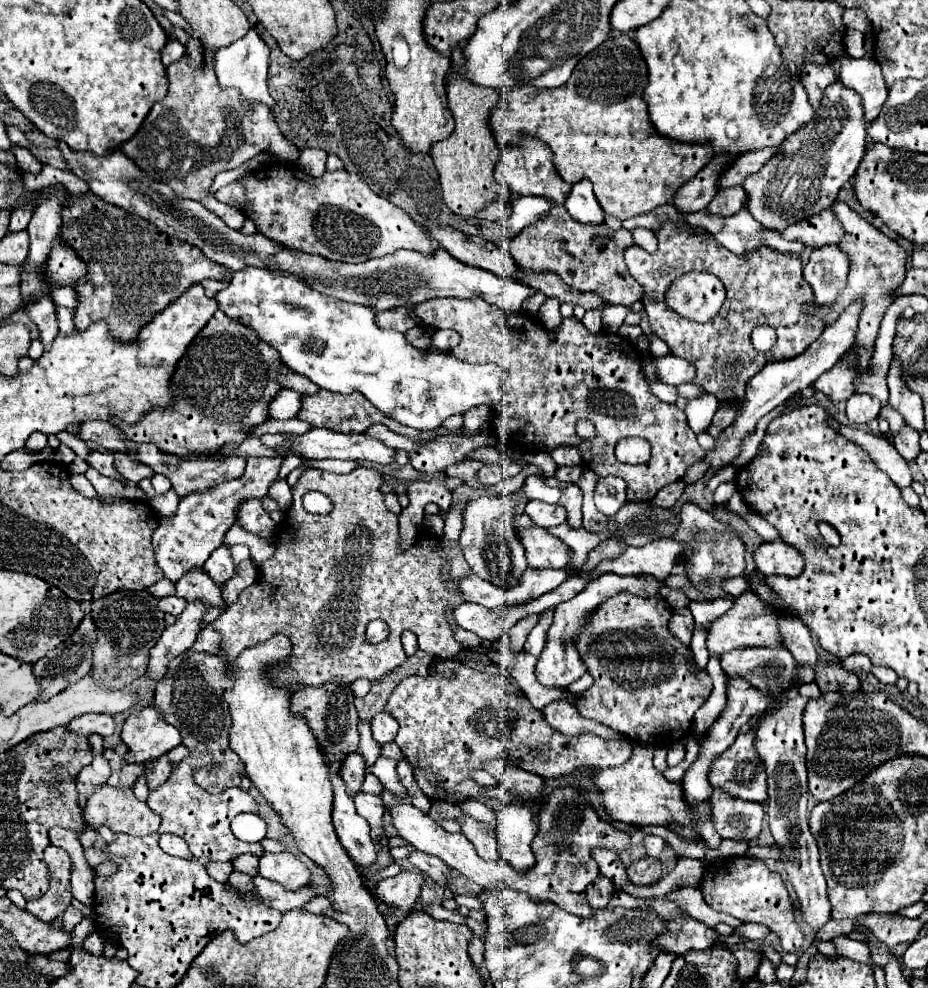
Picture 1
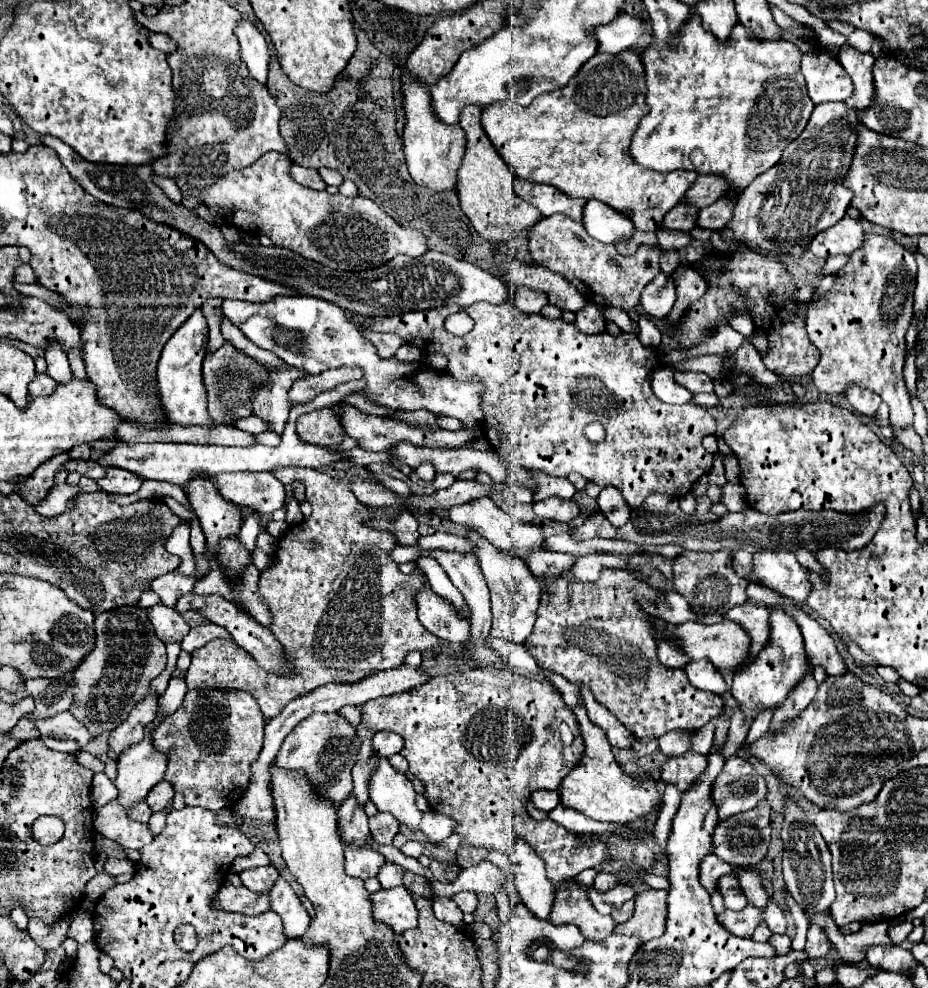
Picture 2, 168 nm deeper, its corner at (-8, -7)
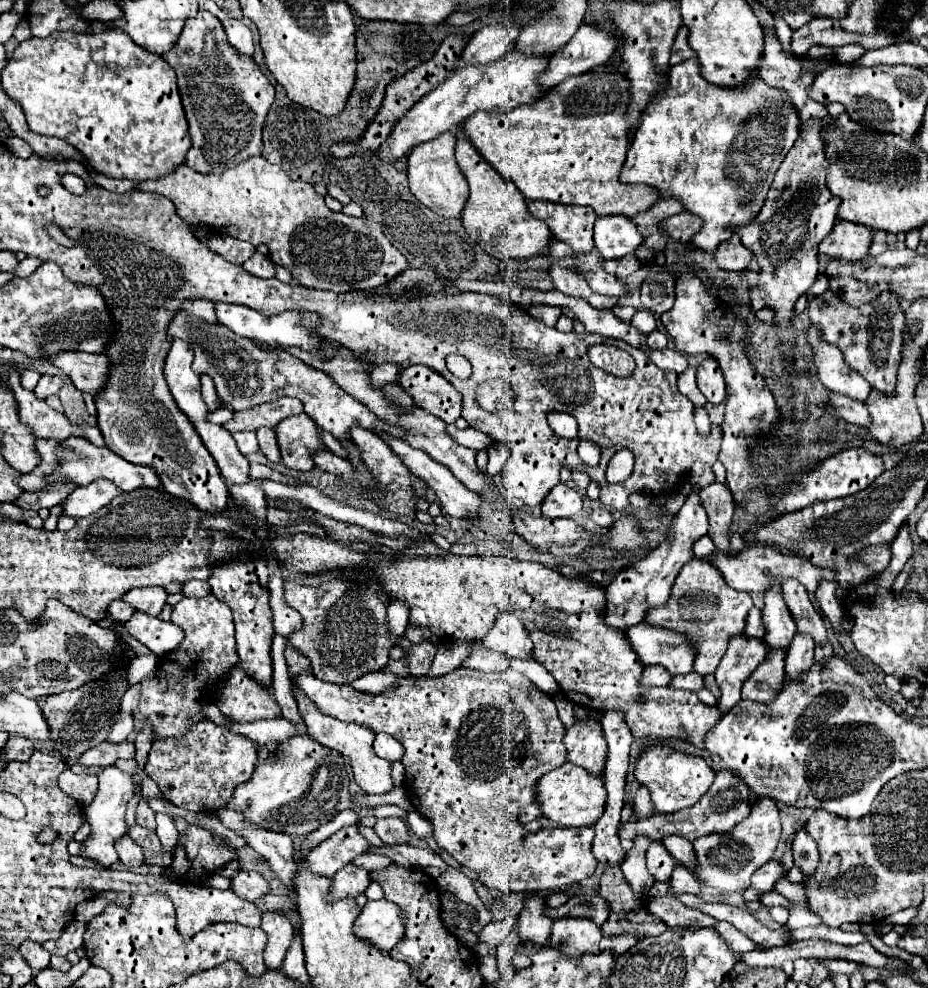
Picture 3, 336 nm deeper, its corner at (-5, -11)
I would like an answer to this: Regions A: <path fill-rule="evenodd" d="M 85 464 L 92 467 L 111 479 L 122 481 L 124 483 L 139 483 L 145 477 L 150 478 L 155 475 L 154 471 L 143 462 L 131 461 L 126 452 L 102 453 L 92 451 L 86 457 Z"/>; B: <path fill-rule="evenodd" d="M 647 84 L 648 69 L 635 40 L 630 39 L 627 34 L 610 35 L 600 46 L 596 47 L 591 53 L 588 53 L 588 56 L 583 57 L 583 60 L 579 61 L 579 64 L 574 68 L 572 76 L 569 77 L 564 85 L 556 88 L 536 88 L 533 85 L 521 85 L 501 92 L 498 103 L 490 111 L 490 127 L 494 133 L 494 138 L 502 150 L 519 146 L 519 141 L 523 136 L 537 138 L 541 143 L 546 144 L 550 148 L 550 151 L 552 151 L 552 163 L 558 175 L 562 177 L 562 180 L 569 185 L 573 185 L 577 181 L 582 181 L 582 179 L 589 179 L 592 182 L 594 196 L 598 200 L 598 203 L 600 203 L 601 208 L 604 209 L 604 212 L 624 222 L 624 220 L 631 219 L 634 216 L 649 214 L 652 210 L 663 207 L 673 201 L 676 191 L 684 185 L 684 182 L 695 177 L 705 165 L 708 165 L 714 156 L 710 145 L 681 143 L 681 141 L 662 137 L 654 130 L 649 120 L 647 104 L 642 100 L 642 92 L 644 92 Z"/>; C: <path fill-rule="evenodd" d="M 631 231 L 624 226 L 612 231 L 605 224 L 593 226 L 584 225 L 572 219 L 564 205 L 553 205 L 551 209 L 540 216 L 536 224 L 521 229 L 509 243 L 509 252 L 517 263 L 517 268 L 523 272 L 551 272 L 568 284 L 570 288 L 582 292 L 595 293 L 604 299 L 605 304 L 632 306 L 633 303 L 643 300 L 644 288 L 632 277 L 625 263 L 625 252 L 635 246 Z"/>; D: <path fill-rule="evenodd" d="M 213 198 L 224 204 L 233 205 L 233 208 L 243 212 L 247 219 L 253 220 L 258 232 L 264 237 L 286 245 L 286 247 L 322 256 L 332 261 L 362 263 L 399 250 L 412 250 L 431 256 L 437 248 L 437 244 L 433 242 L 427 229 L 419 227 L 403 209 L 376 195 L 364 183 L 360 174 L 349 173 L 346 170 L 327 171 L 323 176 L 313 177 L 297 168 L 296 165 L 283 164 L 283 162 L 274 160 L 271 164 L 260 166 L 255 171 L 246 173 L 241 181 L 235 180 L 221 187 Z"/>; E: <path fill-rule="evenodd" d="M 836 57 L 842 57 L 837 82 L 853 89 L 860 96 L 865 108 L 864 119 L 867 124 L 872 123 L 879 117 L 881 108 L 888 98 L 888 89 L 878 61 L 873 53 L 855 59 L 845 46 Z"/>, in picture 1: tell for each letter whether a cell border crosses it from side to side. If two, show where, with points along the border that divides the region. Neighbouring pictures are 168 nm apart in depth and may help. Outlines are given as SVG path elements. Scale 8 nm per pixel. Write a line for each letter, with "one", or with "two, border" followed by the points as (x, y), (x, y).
A: two, border (115, 454), (113, 457), (114, 468), (126, 481)
B: one
C: one
D: two, border (241, 180), (244, 185), (246, 208), (250, 212), (251, 218)
E: one

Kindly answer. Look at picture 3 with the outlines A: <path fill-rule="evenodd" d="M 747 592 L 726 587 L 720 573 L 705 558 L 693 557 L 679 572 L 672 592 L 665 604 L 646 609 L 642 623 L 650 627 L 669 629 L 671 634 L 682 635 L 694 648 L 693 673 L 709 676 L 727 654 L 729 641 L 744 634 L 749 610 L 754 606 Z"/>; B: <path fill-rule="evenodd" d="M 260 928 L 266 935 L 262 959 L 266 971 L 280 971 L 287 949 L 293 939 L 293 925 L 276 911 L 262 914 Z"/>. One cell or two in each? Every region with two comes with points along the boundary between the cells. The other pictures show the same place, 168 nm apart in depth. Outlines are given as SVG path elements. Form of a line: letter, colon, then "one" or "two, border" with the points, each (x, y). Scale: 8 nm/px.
A: one
B: one

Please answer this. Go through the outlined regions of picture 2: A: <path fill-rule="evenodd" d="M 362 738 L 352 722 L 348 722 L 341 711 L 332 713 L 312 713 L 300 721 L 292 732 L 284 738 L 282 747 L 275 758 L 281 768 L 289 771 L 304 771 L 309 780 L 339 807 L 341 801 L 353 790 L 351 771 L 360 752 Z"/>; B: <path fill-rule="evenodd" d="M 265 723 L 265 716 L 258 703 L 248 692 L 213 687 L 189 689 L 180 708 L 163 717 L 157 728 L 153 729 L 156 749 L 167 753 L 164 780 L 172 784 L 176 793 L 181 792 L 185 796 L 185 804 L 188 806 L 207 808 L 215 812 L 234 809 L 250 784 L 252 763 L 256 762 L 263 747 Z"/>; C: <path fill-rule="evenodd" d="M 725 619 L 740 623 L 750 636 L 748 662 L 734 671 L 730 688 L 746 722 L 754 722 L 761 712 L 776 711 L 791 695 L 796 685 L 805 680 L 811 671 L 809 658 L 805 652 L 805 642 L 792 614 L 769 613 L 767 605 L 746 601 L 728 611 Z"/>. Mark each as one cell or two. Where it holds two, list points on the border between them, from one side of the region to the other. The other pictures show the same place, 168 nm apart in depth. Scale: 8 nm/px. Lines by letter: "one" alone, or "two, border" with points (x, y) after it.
A: one
B: one
C: two, border (769, 613), (768, 624), (770, 629), (767, 643), (757, 655), (748, 660)

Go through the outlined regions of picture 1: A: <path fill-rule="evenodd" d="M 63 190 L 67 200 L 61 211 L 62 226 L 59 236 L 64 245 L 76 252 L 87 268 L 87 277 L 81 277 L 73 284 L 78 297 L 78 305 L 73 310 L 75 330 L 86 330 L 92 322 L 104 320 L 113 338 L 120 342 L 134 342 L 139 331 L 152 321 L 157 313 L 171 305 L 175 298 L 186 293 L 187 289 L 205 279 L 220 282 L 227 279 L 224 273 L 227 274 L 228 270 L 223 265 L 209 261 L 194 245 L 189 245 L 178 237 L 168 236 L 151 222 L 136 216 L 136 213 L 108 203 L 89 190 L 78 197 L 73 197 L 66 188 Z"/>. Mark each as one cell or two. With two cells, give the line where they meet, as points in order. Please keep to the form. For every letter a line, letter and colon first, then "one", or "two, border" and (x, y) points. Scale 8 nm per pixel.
A: one

